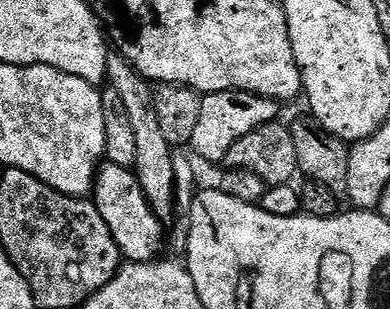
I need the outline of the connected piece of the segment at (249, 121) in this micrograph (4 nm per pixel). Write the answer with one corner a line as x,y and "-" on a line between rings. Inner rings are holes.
230,90
216,94
202,95
201,117
197,129
193,132
190,149
195,149
196,159
204,158
207,162
220,162
226,159
229,148
241,140
241,136
249,136
257,128
276,121
280,117
280,103
274,98
262,98
256,94
246,94
244,90

